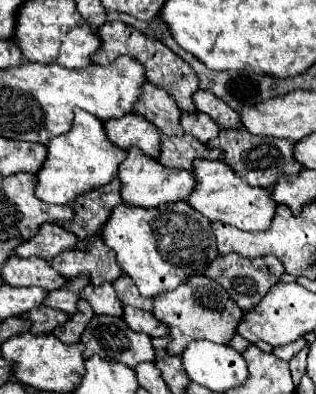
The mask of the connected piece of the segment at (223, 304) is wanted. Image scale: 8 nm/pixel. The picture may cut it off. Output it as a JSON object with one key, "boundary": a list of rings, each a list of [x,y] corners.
{"boundary":[[[195,276],[183,282],[183,286],[171,290],[171,294],[161,294],[155,298],[153,314],[169,324],[171,344],[169,354],[183,354],[189,342],[195,340],[211,340],[219,344],[229,344],[229,340],[237,334],[237,326],[243,320],[243,310],[229,298],[229,294],[219,286],[219,282],[207,276]]]}

